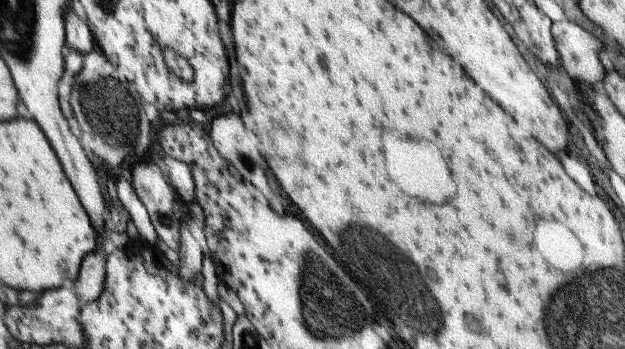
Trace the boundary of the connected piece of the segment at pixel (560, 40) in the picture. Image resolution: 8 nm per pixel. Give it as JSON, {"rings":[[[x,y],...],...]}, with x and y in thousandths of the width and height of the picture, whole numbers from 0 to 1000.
{"rings":[[[909,57],[899,63],[890,63],[883,72],[882,86],[886,123],[896,166],[898,189],[909,206],[909,215],[915,223],[917,238],[933,232],[946,246],[960,246],[965,241],[966,218],[970,215],[968,189],[962,183],[957,149],[968,138],[962,138],[962,120],[949,97],[934,86],[928,69],[915,66]]]}

